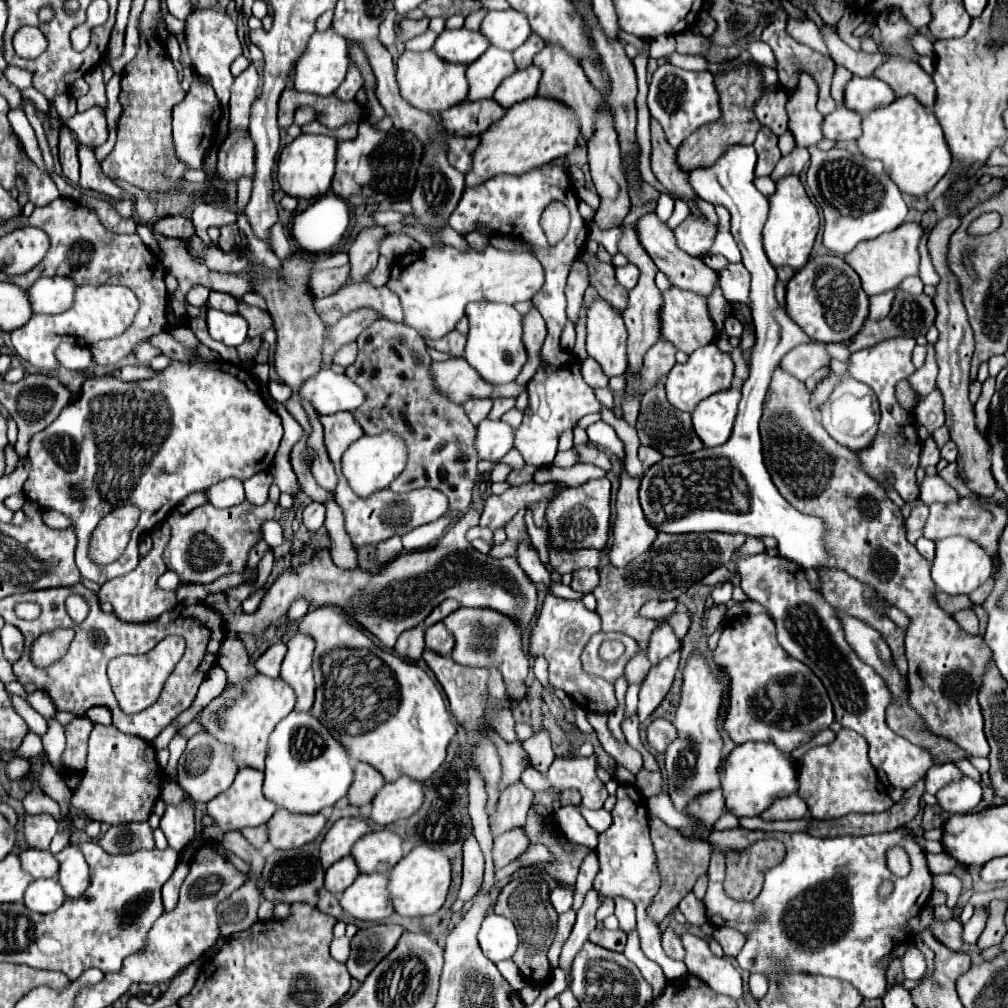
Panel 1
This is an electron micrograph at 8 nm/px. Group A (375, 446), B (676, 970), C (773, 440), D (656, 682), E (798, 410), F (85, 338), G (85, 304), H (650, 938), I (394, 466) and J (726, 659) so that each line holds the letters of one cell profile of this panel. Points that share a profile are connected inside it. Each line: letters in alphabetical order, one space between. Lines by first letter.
A I
B H
C E
D
F G
J

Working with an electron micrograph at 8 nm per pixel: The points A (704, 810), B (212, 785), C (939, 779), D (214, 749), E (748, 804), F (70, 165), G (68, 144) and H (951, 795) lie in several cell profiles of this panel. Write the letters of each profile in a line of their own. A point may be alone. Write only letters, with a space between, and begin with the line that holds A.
A
B D
C
E
F G
H

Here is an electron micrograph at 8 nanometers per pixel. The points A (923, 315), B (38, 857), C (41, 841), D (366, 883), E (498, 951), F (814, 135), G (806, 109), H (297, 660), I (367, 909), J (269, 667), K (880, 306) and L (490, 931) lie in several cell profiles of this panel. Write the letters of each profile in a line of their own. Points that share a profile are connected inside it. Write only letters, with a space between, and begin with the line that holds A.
A
B
C
D I
E L
F G
H
J
K

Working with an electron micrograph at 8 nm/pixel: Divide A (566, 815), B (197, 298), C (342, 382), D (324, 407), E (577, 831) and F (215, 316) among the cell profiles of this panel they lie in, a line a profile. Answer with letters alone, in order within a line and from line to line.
A E
B
C D
F

